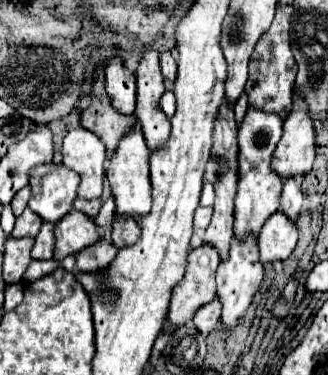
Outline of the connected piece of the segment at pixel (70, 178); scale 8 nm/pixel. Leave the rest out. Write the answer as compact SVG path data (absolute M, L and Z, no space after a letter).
M45 164L29 172L29 186L33 188L29 208L55 224L73 208L79 178L63 164Z

